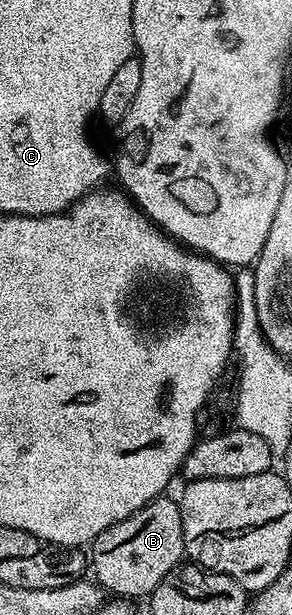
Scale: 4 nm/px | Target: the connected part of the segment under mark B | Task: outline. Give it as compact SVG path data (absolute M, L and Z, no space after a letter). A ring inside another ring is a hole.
M167 495L156 497L146 506L142 506L142 510L130 514L130 518L122 518L122 522L102 530L102 534L98 534L98 538L92 541L90 572L95 583L99 584L105 593L116 598L137 598L136 596L147 598L158 586L158 582L162 582L162 578L166 578L166 574L170 574L175 568L180 567L186 556L184 535L182 534L182 514L179 503L175 499L168 499Z

